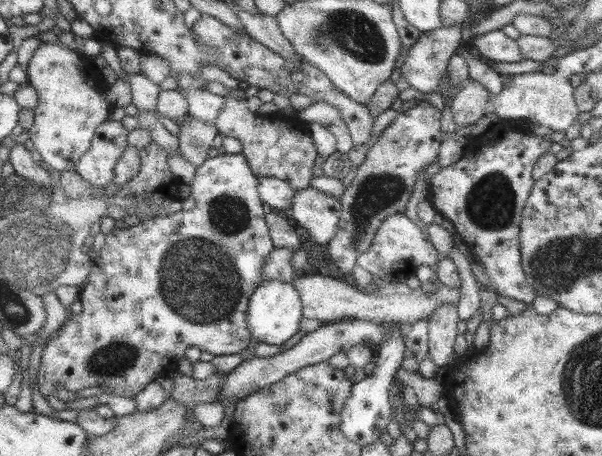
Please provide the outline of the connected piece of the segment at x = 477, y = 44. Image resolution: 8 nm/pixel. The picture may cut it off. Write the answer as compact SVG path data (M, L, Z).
M493 30L474 38L467 38L469 46L480 56L493 62L515 63L524 58L519 53L515 41L501 30Z

